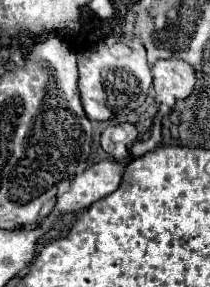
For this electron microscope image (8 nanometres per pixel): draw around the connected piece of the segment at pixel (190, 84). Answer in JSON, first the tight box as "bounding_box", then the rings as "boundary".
{"bounding_box":[152,59,194,101],"boundary":[[[158,59],[152,67],[158,101],[166,97],[186,99],[194,91],[194,67],[182,59]]]}

